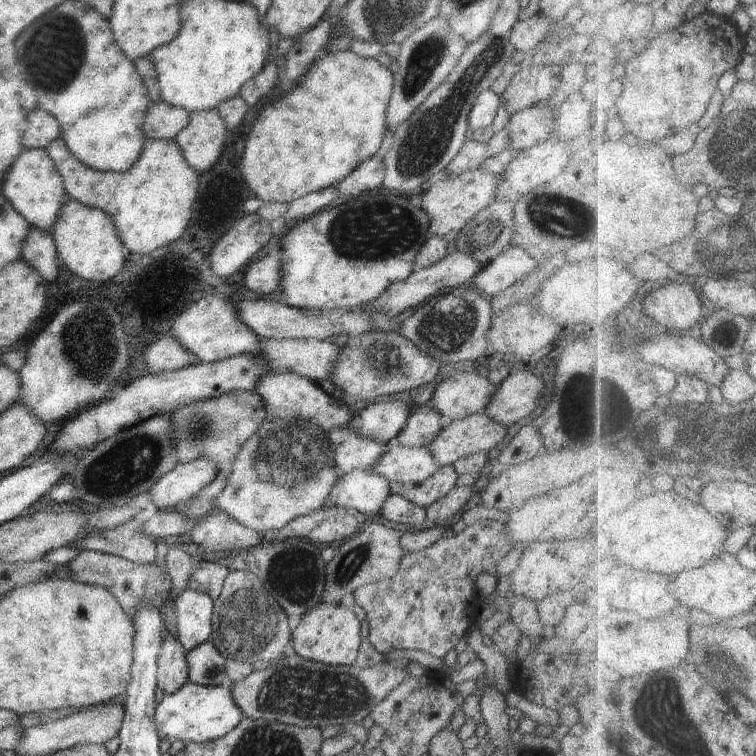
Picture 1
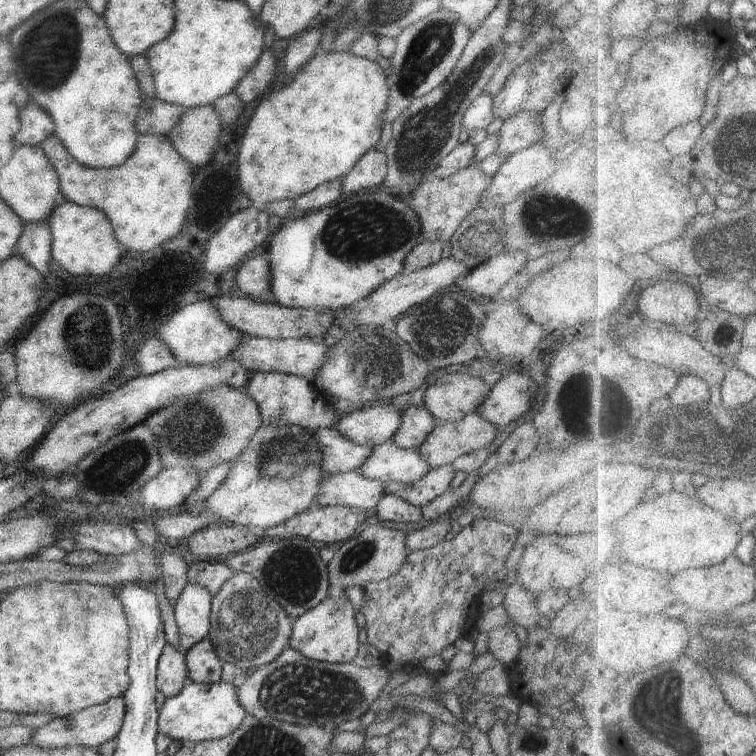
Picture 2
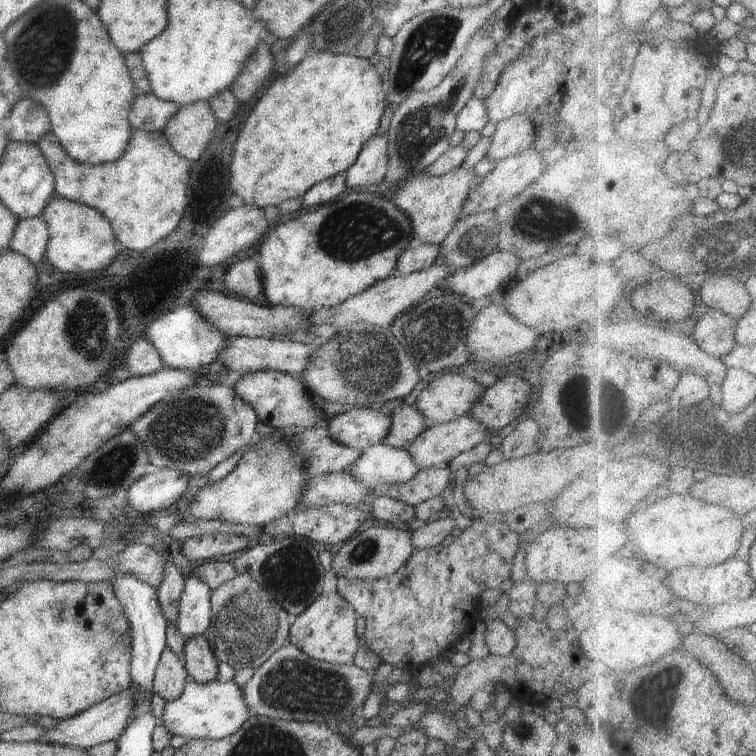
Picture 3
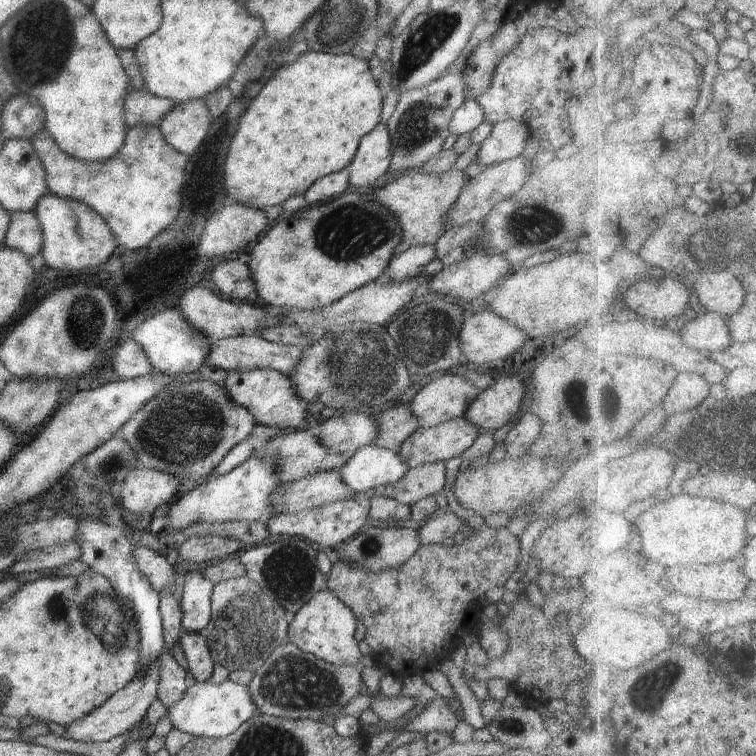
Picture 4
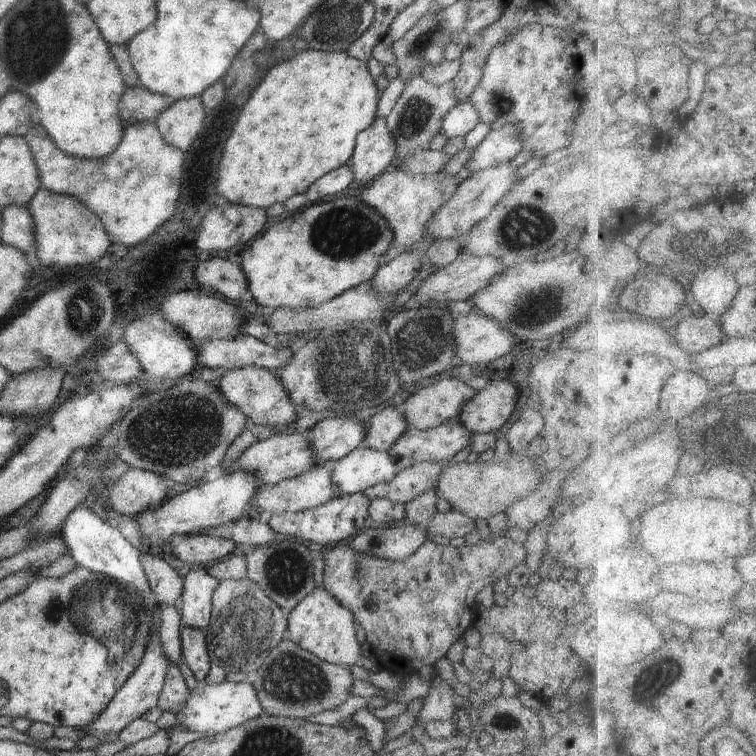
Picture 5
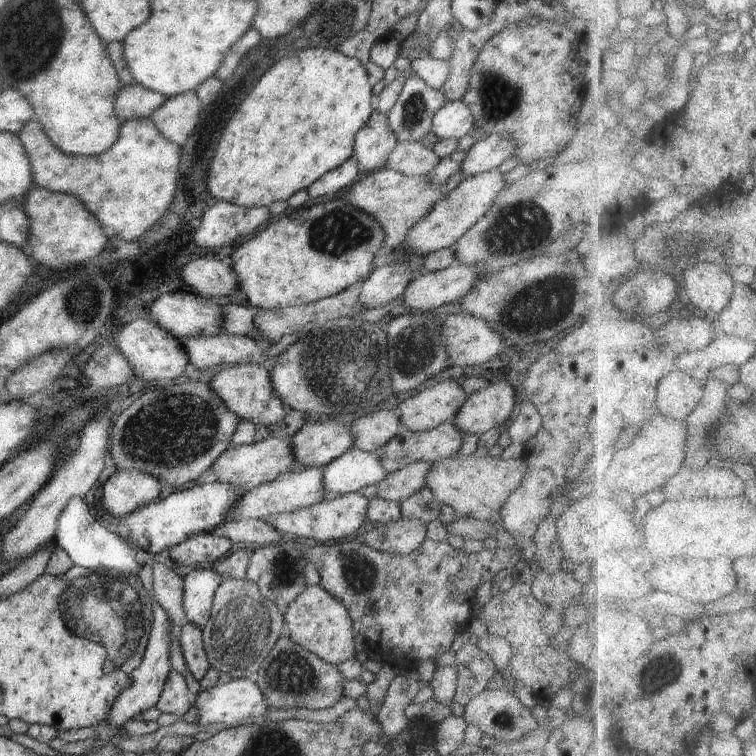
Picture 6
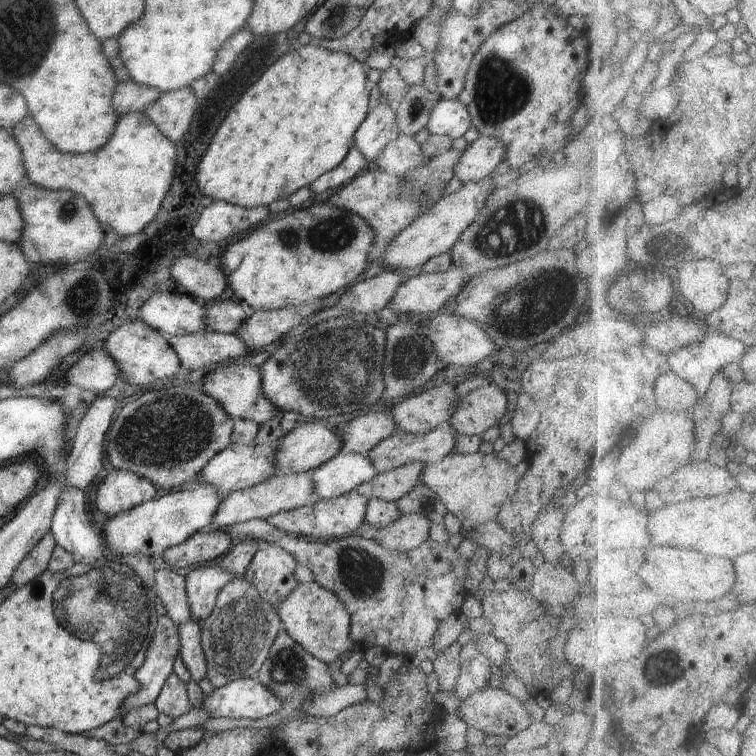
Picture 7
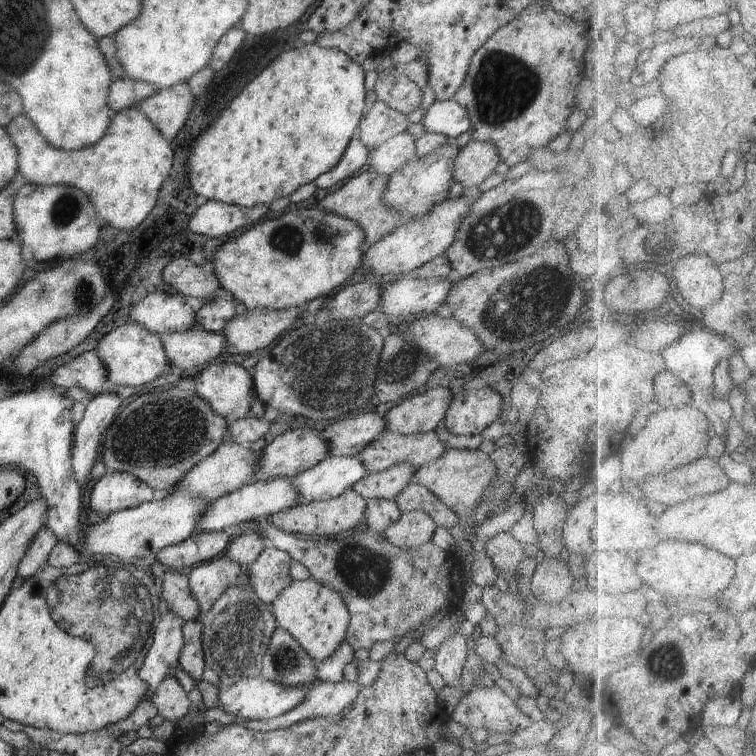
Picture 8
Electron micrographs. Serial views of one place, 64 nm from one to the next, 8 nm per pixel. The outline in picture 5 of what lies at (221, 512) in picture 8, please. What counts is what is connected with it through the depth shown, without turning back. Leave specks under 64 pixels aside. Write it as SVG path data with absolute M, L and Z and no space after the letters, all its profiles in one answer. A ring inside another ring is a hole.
M326 463L324 465L316 465L312 470L300 474L296 478L290 480L282 480L282 482L274 485L266 485L261 487L254 498L254 512L252 517L260 518L262 512L264 514L278 514L284 512L300 512L320 506L328 500L339 496L338 488L332 484L332 468L334 463Z

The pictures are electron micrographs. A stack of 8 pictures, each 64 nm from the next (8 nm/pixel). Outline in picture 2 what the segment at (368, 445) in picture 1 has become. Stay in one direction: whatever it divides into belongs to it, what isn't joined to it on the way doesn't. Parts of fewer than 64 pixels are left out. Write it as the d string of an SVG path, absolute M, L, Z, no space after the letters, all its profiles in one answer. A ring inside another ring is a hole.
M334 427L318 428L312 433L313 441L322 448L322 472L324 475L344 473L360 469L372 456L373 448L360 446L348 440Z

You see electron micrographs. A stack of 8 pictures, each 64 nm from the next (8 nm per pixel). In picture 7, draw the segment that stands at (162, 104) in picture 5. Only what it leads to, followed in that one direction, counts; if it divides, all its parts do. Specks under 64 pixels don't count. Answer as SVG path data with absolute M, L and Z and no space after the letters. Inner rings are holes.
M118 82L112 96L114 112L120 117L130 112L143 112L146 106L154 104L162 96L157 88L144 86L138 82Z

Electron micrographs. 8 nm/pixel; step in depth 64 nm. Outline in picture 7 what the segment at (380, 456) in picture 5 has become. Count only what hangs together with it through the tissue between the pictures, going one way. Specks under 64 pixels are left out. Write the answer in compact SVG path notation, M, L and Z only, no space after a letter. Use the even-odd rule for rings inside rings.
M340 451L312 470L314 492L321 499L333 499L376 478L379 472L374 468L372 460L363 454Z

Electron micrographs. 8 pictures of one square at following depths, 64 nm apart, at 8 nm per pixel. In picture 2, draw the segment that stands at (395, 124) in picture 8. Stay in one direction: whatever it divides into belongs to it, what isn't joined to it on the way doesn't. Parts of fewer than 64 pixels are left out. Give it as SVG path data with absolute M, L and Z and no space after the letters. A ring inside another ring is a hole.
M372 148L368 150L358 162L352 166L352 170L340 179L346 195L356 194L360 190L370 190L380 186L387 175L388 166L385 150Z

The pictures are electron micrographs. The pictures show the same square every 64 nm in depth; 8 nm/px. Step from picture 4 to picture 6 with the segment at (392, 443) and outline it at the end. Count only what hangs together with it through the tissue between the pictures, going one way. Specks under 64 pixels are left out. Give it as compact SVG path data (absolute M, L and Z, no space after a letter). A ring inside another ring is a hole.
M382 405L370 416L362 416L352 422L352 448L374 453L396 436L401 427L395 409Z

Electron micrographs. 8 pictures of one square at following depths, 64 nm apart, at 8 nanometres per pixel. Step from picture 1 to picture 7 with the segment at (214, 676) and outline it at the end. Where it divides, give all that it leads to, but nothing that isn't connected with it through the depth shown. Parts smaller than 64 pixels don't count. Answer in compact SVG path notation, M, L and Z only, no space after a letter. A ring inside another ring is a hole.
M194 619L179 625L180 660L191 674L192 680L199 683L206 677L206 657L201 644L201 625Z

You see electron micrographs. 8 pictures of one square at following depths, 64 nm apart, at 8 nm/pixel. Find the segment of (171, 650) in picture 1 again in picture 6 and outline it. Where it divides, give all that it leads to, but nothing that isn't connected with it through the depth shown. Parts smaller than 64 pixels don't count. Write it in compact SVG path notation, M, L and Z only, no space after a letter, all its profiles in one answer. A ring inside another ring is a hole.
M172 669L155 707L161 713L174 714L178 718L182 718L190 710L194 702L195 696L188 691L186 677L182 676L177 670Z

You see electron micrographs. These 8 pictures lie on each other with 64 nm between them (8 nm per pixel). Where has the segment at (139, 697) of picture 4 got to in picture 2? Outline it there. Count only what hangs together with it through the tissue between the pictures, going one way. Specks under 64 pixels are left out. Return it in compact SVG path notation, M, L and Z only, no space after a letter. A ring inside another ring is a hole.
M124 694L110 698L104 703L95 704L80 712L74 712L64 718L57 717L40 728L35 728L32 732L32 746L38 748L60 748L68 746L85 746L86 748L97 749L101 744L114 739L120 728L122 720L126 714L126 702Z

